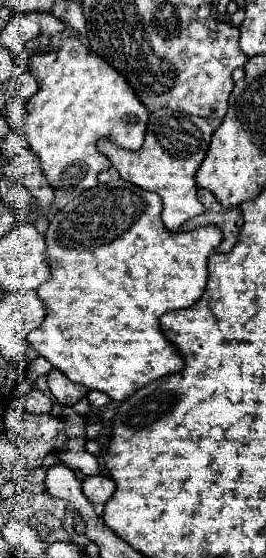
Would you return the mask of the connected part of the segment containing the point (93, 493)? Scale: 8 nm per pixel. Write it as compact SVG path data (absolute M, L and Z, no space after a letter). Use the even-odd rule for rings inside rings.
M96 474L96 476L88 476L84 482L82 482L82 490L84 494L88 496L88 500L92 504L98 504L98 502L106 502L112 498L112 494L116 492L116 484L112 482L110 476L104 476L104 474Z

